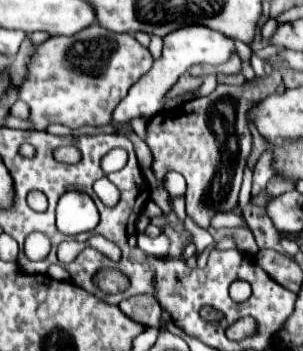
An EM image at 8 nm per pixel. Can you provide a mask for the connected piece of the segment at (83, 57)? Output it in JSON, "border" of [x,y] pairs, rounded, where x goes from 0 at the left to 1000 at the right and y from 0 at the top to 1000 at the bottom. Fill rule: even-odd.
{"border":[[[310,66],[238,105],[165,105],[132,123],[59,242],[59,282],[99,305],[119,368],[152,368],[172,350],[218,362],[376,356],[436,402],[459,467],[495,479],[505,444],[488,413],[429,368],[429,356],[370,350],[370,311],[416,276],[422,254],[502,197],[502,174],[495,145],[469,134],[442,100],[370,94]]]}

